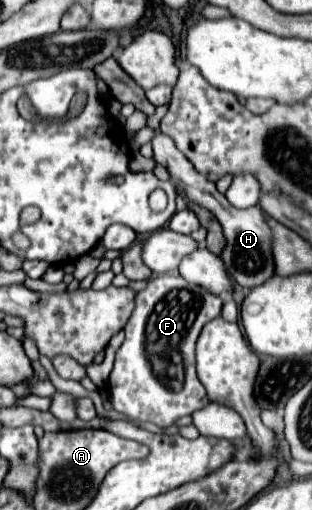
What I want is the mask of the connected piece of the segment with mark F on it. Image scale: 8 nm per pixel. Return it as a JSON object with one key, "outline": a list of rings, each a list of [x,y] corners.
{"outline":[[[153,276],[145,290],[137,294],[135,310],[125,326],[125,340],[115,356],[115,366],[109,376],[109,394],[113,408],[141,422],[153,422],[161,428],[175,424],[181,416],[191,416],[195,410],[201,410],[209,404],[205,386],[195,374],[195,342],[201,334],[201,328],[221,314],[221,298],[197,288],[195,284],[185,282],[181,276]]]}

